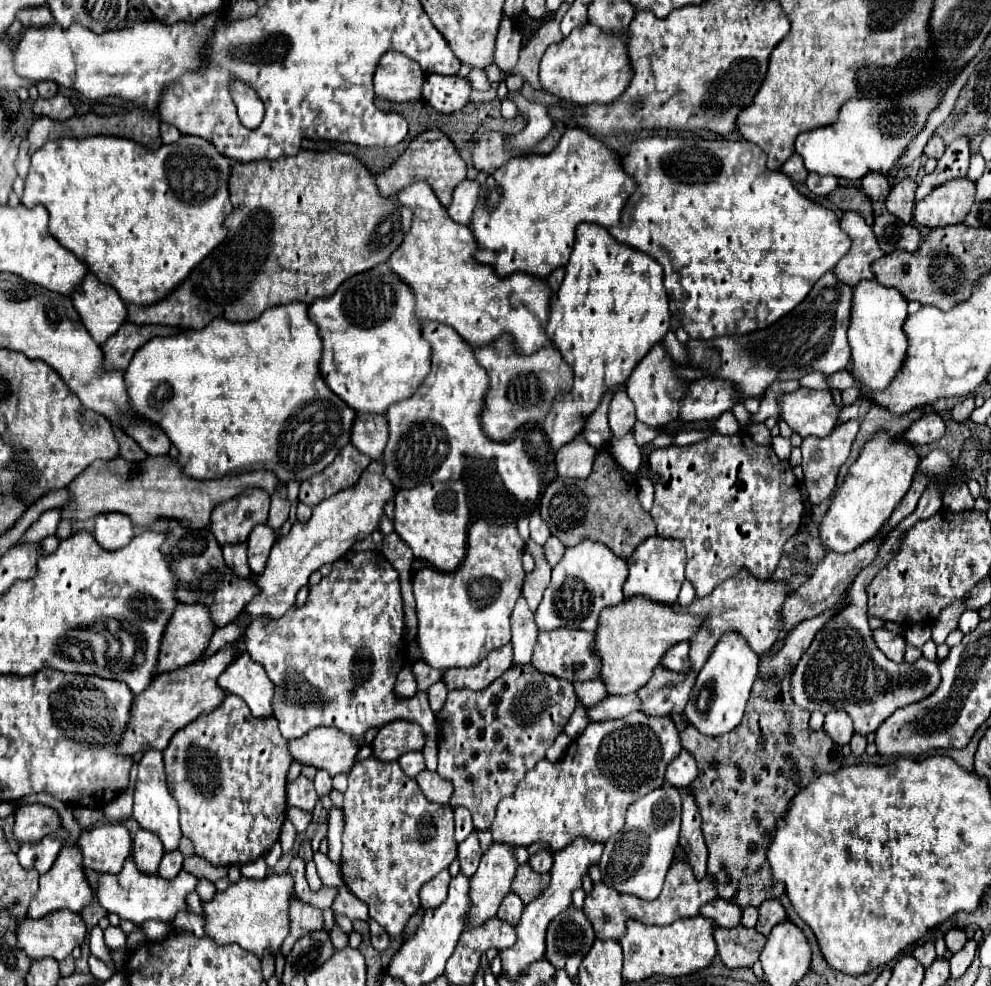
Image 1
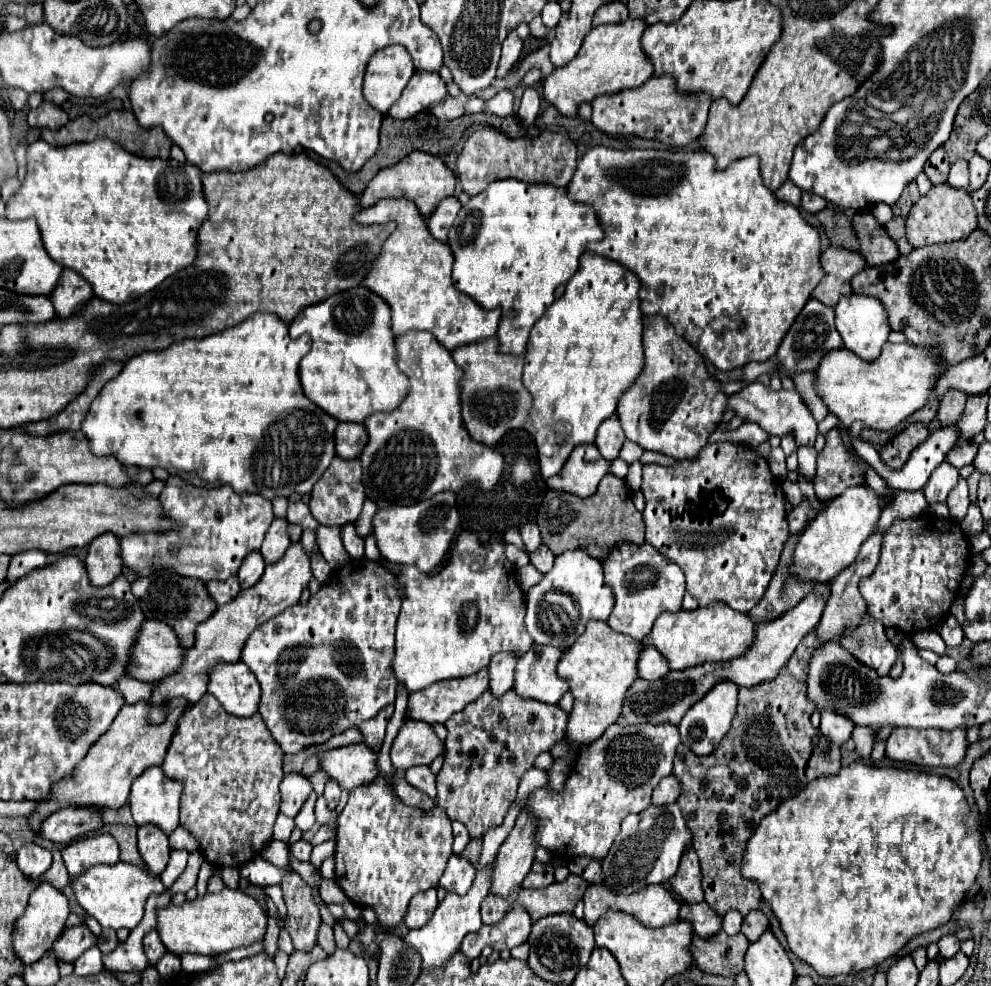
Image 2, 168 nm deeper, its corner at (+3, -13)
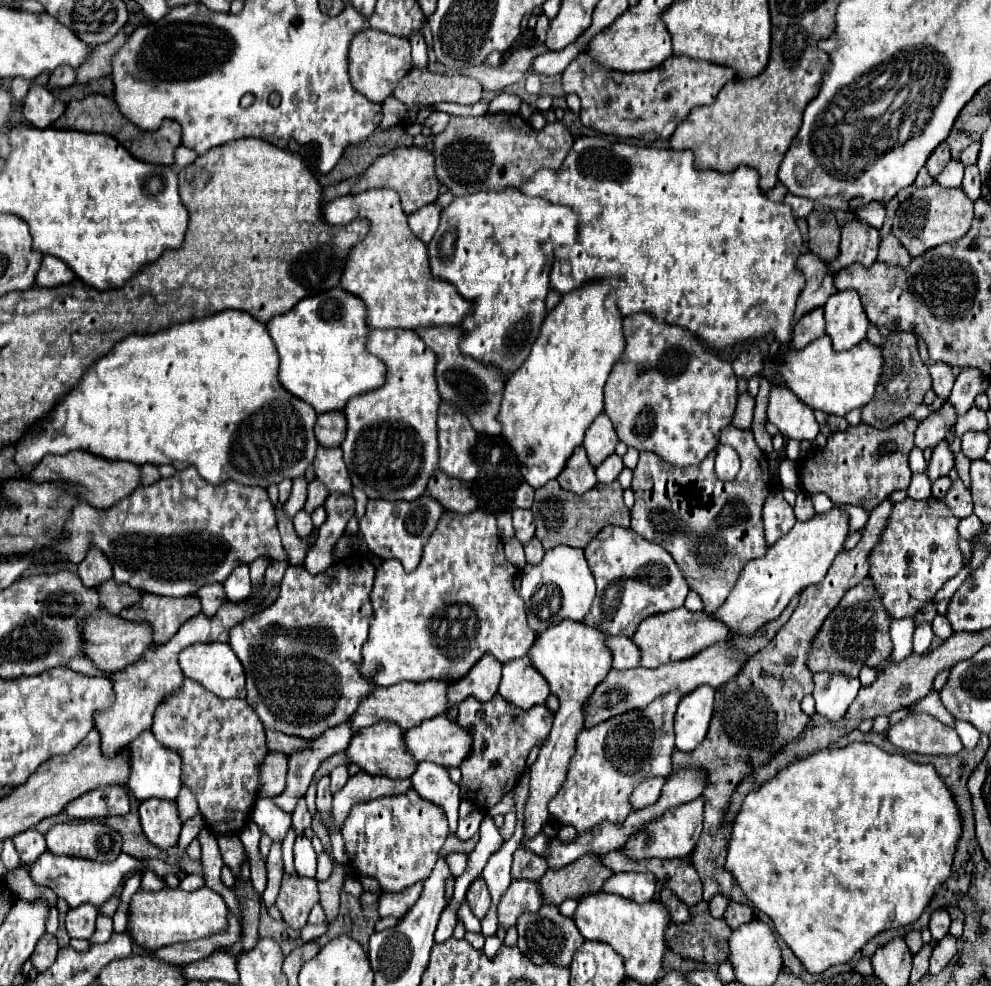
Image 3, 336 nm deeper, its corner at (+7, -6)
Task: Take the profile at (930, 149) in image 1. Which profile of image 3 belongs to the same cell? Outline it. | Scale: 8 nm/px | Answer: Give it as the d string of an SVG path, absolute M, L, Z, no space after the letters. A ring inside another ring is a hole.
M940 143L940 145L934 149L932 157L928 159L926 169L928 169L928 173L930 173L932 177L938 177L938 173L948 165L948 161L950 161L950 149L948 149L946 143Z

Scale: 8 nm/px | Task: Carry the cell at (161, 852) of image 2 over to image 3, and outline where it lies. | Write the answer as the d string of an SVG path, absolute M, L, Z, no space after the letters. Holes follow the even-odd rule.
M150 799L140 803L140 821L146 837L160 849L170 849L178 843L182 821L176 801Z

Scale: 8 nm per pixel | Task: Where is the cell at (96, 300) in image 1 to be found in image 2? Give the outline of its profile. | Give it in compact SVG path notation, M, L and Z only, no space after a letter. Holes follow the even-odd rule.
M64 270L62 272L62 278L56 286L56 290L52 292L50 300L58 312L58 316L62 320L70 318L80 306L84 306L86 302L90 302L90 298L94 296L94 290L92 286L76 272L72 270Z

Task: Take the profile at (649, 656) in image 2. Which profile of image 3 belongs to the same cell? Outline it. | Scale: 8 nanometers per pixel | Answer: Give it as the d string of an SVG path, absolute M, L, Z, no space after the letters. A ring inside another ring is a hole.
M606 637L606 647L612 651L612 669L632 669L640 663L640 651L624 637Z

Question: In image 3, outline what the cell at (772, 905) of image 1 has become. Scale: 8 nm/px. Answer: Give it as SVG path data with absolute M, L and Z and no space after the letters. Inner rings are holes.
M730 901L726 911L724 911L724 921L730 929L736 929L736 927L740 927L752 919L754 919L754 915L752 915L752 909L748 905L740 905L740 903Z

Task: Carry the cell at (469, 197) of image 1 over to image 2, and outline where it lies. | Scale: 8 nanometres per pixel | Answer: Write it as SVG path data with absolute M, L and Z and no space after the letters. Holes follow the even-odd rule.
M456 196L444 198L444 200L438 204L436 212L426 220L428 230L432 230L432 236L436 236L438 240L446 242L446 240L448 240L448 232L450 232L454 220L456 220L460 208L462 208L462 204L458 202Z

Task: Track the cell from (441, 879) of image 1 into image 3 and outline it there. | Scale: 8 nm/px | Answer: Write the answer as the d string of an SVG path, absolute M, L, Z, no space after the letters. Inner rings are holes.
M420 881L416 885L404 889L404 891L400 891L400 893L382 893L378 899L380 917L388 917L388 915L402 917L402 915L406 915L412 909L412 905L418 901L420 893L422 893Z

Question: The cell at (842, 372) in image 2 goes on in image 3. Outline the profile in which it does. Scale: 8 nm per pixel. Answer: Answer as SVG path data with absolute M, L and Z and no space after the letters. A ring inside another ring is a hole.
M822 335L804 349L788 349L776 359L776 375L784 381L788 389L808 407L820 409L828 415L844 417L850 409L864 407L876 391L882 373L882 353L880 347L862 341L850 351L836 353L832 349L830 337Z

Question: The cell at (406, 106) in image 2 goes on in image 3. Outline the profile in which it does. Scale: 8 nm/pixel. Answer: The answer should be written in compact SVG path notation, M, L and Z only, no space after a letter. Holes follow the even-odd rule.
M412 33L410 45L412 45L414 67L426 67L428 65L428 57L426 57L426 41L424 41L424 37L420 33Z

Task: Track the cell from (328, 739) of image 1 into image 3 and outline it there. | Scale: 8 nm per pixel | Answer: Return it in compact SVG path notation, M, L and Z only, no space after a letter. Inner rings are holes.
M380 721L376 725L362 729L362 733L352 737L346 753L350 757L350 763L360 765L360 769L370 773L370 775L386 775L386 777L394 777L394 779L400 779L400 777L408 779L408 777L412 777L412 773L418 767L416 759L408 753L406 745L404 745L404 729L398 727L396 723L388 723L388 721Z

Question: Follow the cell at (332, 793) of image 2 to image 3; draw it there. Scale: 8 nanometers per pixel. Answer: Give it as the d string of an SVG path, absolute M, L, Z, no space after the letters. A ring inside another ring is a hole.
M340 765L340 767L332 769L332 773L330 773L330 779L332 779L332 785L330 785L330 791L332 791L332 793L340 791L340 789L342 789L344 785L346 785L348 777L350 777L350 773L348 773L348 765Z

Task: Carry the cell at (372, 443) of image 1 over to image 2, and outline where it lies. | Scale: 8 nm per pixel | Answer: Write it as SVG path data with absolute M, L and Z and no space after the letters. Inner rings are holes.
M340 422L336 428L336 454L342 458L360 458L368 444L368 432L364 424Z

